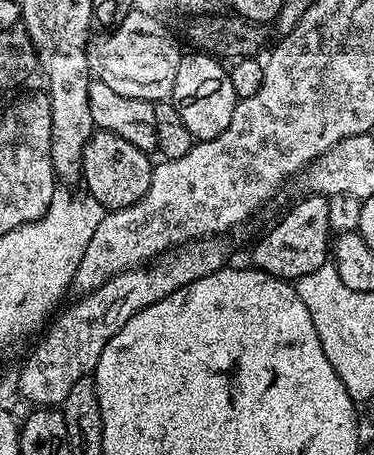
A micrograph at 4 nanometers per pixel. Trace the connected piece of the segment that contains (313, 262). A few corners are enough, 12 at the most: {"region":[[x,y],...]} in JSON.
{"region":[[306,195],[250,264],[292,283],[328,264],[328,198]]}

